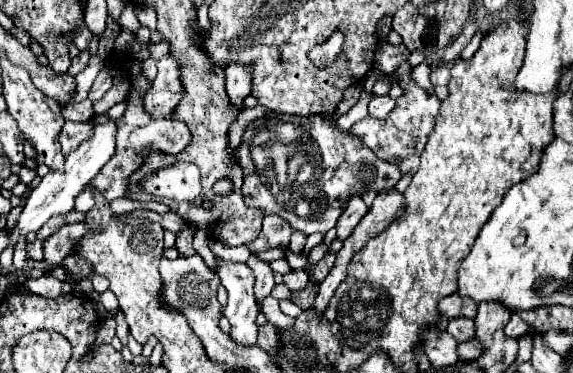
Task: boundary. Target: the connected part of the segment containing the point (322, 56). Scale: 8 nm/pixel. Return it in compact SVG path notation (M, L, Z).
M335 31L325 43L313 47L309 59L315 63L315 67L329 67L335 63L337 55L341 53L343 43L345 43L345 35L341 35L341 31Z

